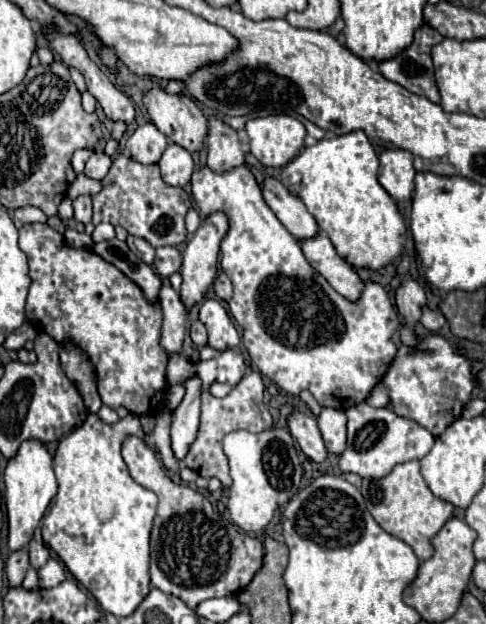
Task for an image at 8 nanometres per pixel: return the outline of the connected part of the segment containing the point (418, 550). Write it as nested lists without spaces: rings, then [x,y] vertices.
[[[404,462],[398,464],[388,476],[378,480],[364,480],[362,482],[362,496],[366,500],[366,508],[372,514],[372,518],[380,524],[382,530],[388,534],[400,538],[402,542],[410,544],[418,560],[428,560],[434,552],[432,548],[432,536],[448,522],[448,518],[454,512],[454,506],[446,500],[436,498],[430,488],[426,486],[422,474],[420,474],[420,462]]]

